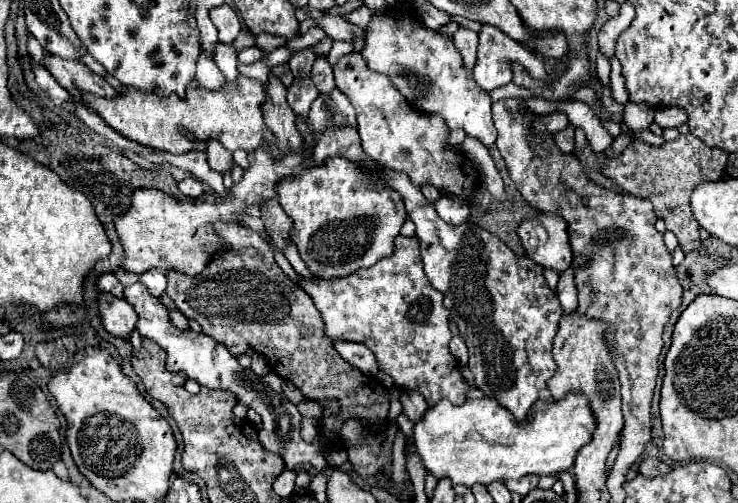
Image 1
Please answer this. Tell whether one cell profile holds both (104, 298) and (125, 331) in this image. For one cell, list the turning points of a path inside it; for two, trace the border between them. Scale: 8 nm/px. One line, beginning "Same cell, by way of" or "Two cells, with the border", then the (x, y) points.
Same cell, by way of (105, 311), (120, 323)

